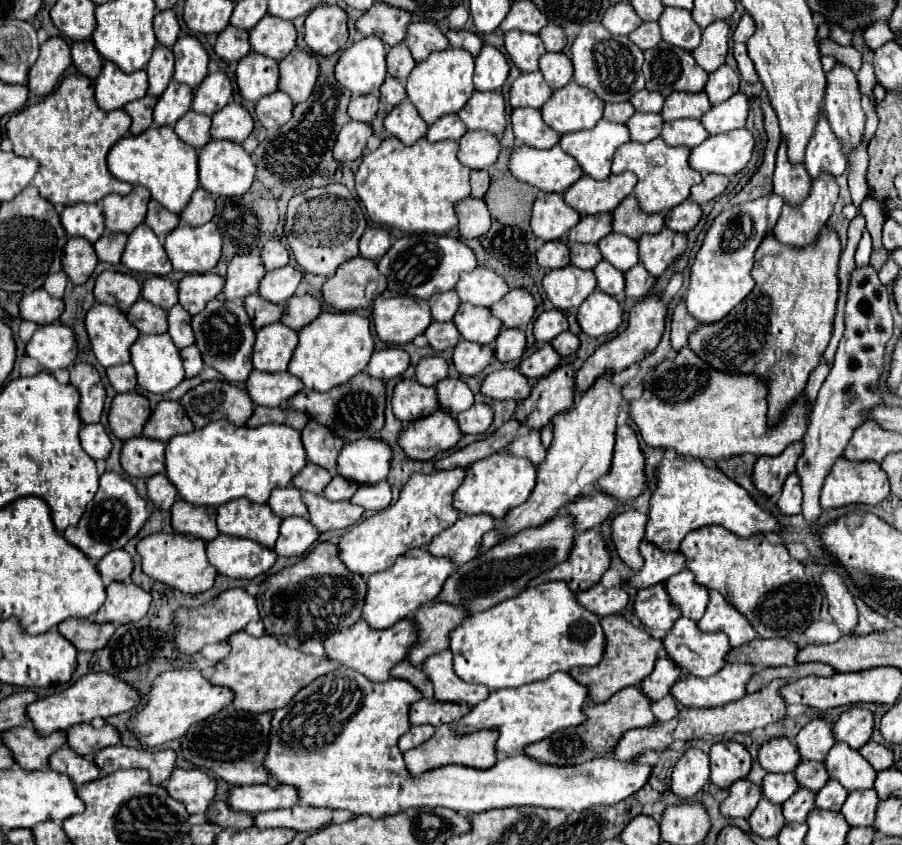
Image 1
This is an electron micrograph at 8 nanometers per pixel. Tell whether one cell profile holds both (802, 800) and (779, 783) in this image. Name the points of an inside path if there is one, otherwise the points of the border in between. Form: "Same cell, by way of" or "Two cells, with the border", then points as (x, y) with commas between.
Two cells, with the border (782, 805), (801, 787)

